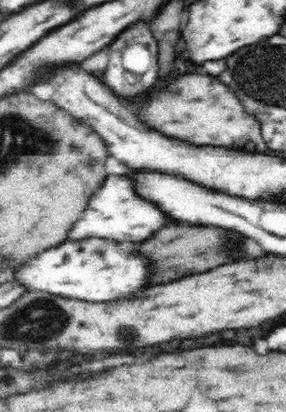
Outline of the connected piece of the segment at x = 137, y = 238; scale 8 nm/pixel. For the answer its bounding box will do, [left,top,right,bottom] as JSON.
[67,176,172,245]

